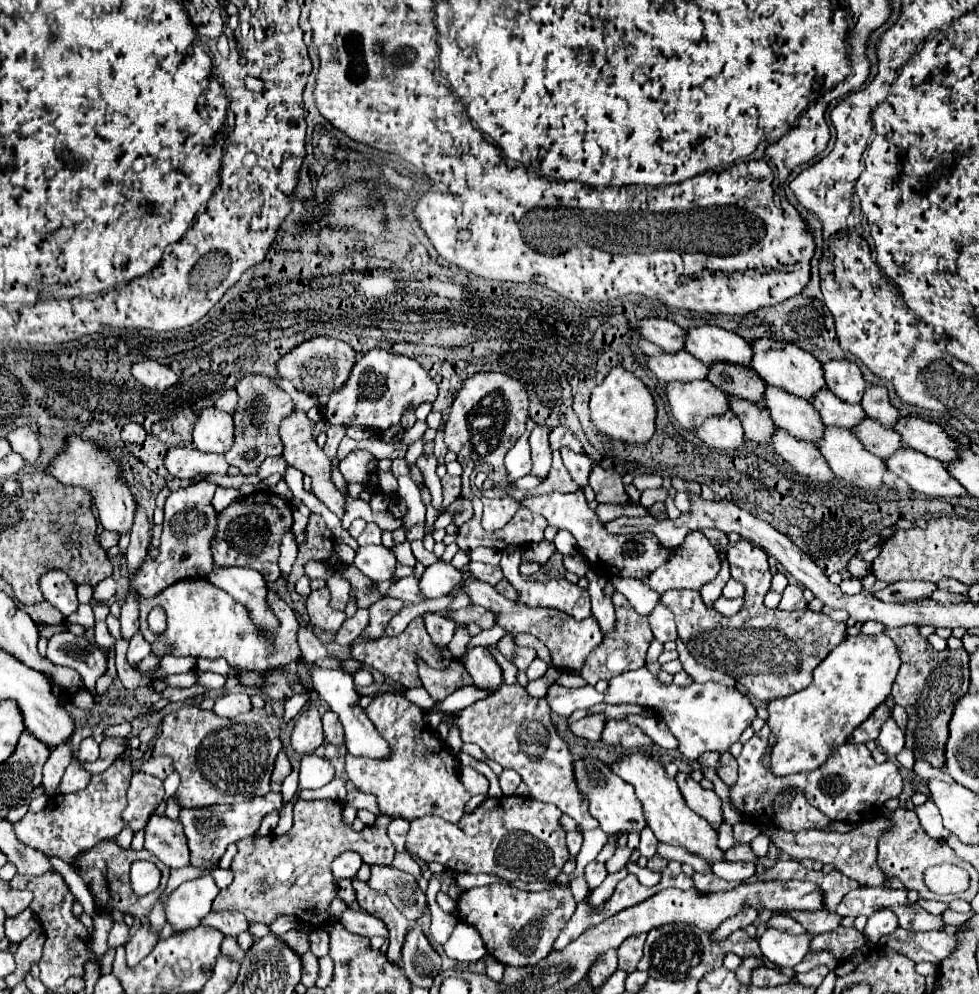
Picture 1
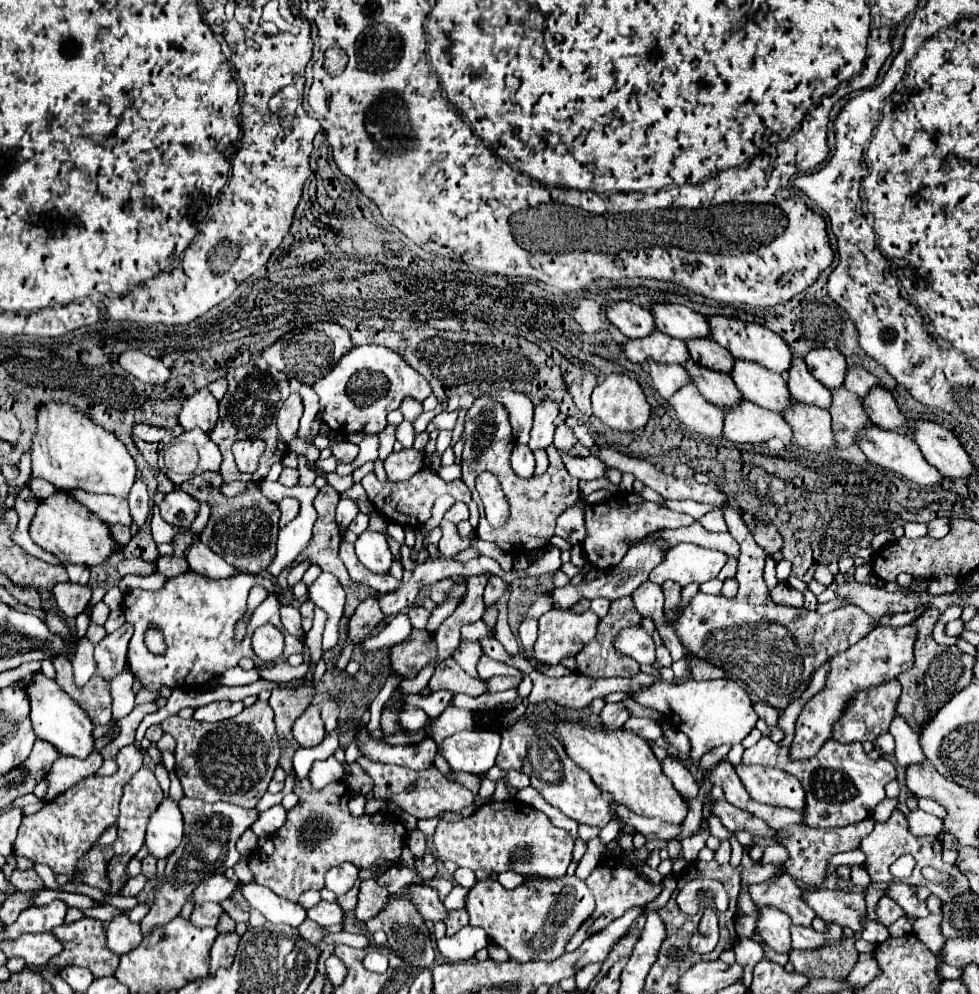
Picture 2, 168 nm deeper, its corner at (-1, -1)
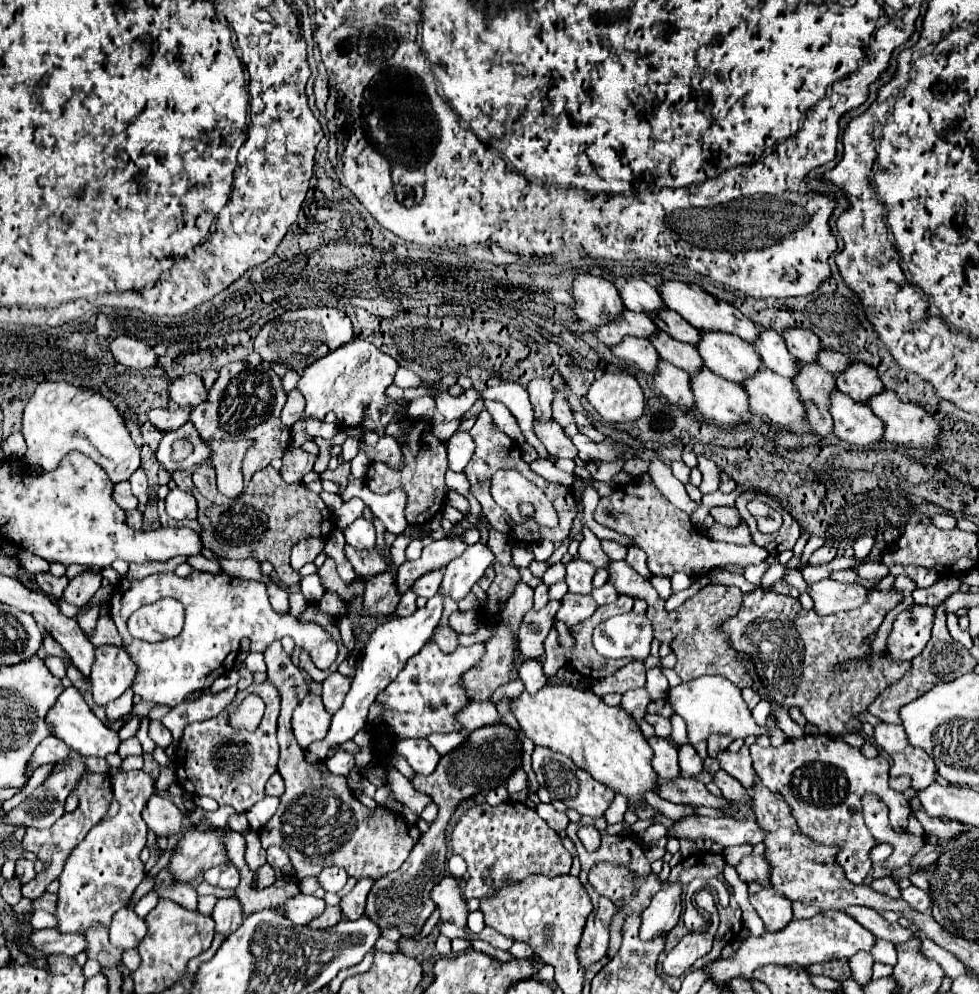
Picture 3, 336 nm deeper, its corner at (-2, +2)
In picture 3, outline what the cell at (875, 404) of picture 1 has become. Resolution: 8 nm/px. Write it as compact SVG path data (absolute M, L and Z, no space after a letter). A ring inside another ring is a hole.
M824 348L822 354L818 354L818 364L824 366L826 370L830 370L832 374L838 374L838 372L842 372L850 364L850 360L842 352Z

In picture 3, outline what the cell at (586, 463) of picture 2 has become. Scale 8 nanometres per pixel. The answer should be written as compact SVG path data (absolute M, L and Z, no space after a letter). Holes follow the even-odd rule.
M534 418L534 434L538 436L538 440L548 448L550 454L558 456L558 458L576 458L576 448L570 442L570 438L566 434L562 434L562 428L558 426L558 422L550 420L550 422L536 422Z

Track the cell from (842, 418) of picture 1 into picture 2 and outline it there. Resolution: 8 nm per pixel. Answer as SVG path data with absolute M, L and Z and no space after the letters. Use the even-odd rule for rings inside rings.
M795 359L793 361L793 369L787 377L789 383L789 391L791 395L807 405L817 405L819 409L829 409L831 405L831 391L821 385L807 369L803 359Z

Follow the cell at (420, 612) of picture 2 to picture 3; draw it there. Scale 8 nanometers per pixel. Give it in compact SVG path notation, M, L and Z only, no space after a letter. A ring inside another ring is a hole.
M406 590L406 594L402 594L398 606L396 606L396 614L398 616L410 616L416 610L416 594L412 590Z

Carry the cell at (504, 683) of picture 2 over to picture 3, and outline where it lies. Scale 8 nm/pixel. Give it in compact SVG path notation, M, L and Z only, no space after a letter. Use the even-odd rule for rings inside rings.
M524 660L524 664L520 666L520 680L524 682L524 686L530 694L536 694L542 686L546 686L548 678L542 670L542 662L540 660Z

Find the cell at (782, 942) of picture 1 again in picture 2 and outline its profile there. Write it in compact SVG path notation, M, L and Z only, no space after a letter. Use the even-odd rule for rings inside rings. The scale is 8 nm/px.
M765 907L761 909L761 917L757 921L757 929L763 937L763 941L775 951L775 953L791 953L791 921L789 915L773 909L773 907Z

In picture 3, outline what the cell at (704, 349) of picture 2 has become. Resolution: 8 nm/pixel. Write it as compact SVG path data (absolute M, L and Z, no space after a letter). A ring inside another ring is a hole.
M662 310L662 314L650 314L648 318L654 318L654 324L668 332L672 338L680 340L680 342L688 342L688 344L696 344L698 342L698 330L694 326L690 326L680 314L672 312L672 310Z

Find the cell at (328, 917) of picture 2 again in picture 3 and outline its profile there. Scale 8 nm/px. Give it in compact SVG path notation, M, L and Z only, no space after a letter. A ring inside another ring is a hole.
M296 894L294 898L288 898L284 904L280 904L278 908L296 926L306 926L310 920L314 920L318 914L322 914L326 904L324 904L324 900L318 900L314 896Z

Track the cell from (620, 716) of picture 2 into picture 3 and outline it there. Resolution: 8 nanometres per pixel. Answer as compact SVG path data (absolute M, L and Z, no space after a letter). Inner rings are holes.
M642 686L642 688L634 688L634 690L626 692L626 694L622 696L622 704L620 704L620 706L622 706L634 720L640 720L640 718L644 718L648 704L650 704L650 694L648 694L646 688Z

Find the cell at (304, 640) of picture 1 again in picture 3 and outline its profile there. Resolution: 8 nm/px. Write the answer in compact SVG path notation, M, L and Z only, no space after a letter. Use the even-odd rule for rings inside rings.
M274 580L266 582L266 590L268 590L268 596L270 596L272 608L278 610L280 614L286 614L288 612L288 592L284 588L280 588Z

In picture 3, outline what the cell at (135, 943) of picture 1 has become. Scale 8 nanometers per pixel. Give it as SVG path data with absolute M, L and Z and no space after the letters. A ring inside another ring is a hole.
M188 830L176 846L176 854L170 858L170 872L178 882L192 882L200 872L212 866L228 862L226 848L222 844L222 830Z

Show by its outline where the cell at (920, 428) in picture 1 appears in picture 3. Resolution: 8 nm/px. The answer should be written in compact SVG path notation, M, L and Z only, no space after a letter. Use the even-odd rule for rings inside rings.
M852 362L846 370L842 370L842 374L836 376L836 386L840 392L858 402L866 402L870 396L884 390L876 370L864 362Z

